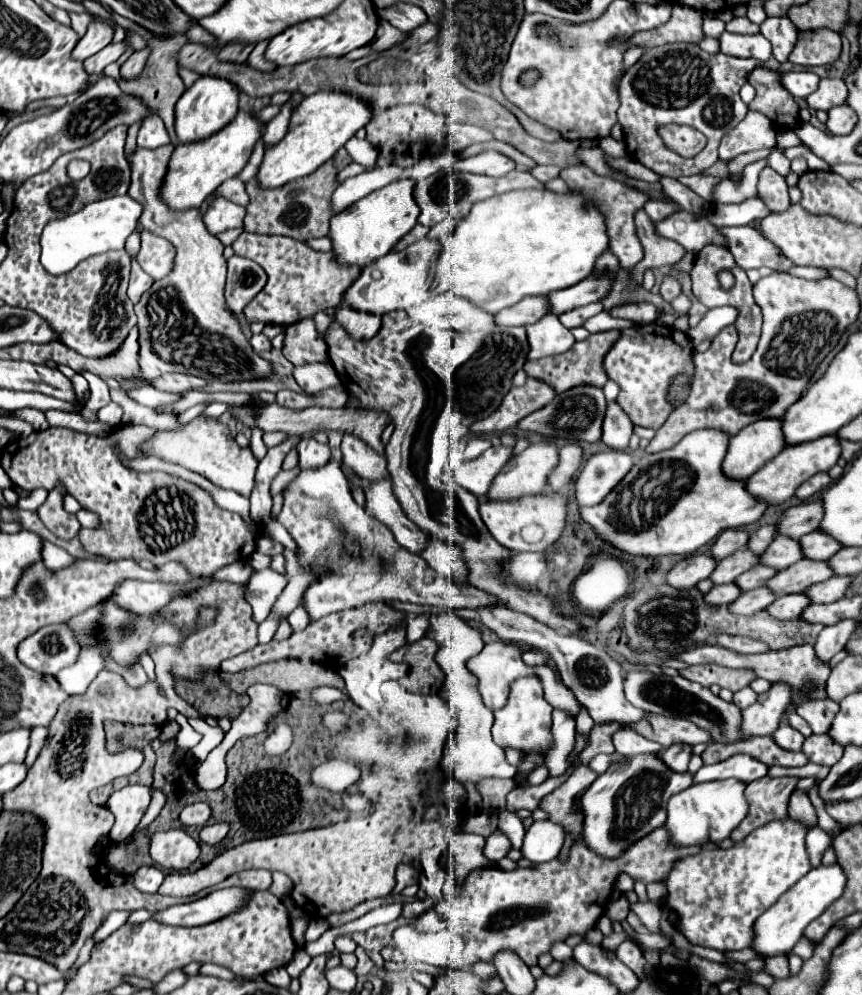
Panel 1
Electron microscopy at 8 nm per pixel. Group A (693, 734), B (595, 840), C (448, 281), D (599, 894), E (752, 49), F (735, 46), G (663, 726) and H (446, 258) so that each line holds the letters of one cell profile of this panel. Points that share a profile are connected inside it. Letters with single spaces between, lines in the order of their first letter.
A G
B
C H
D
E F

